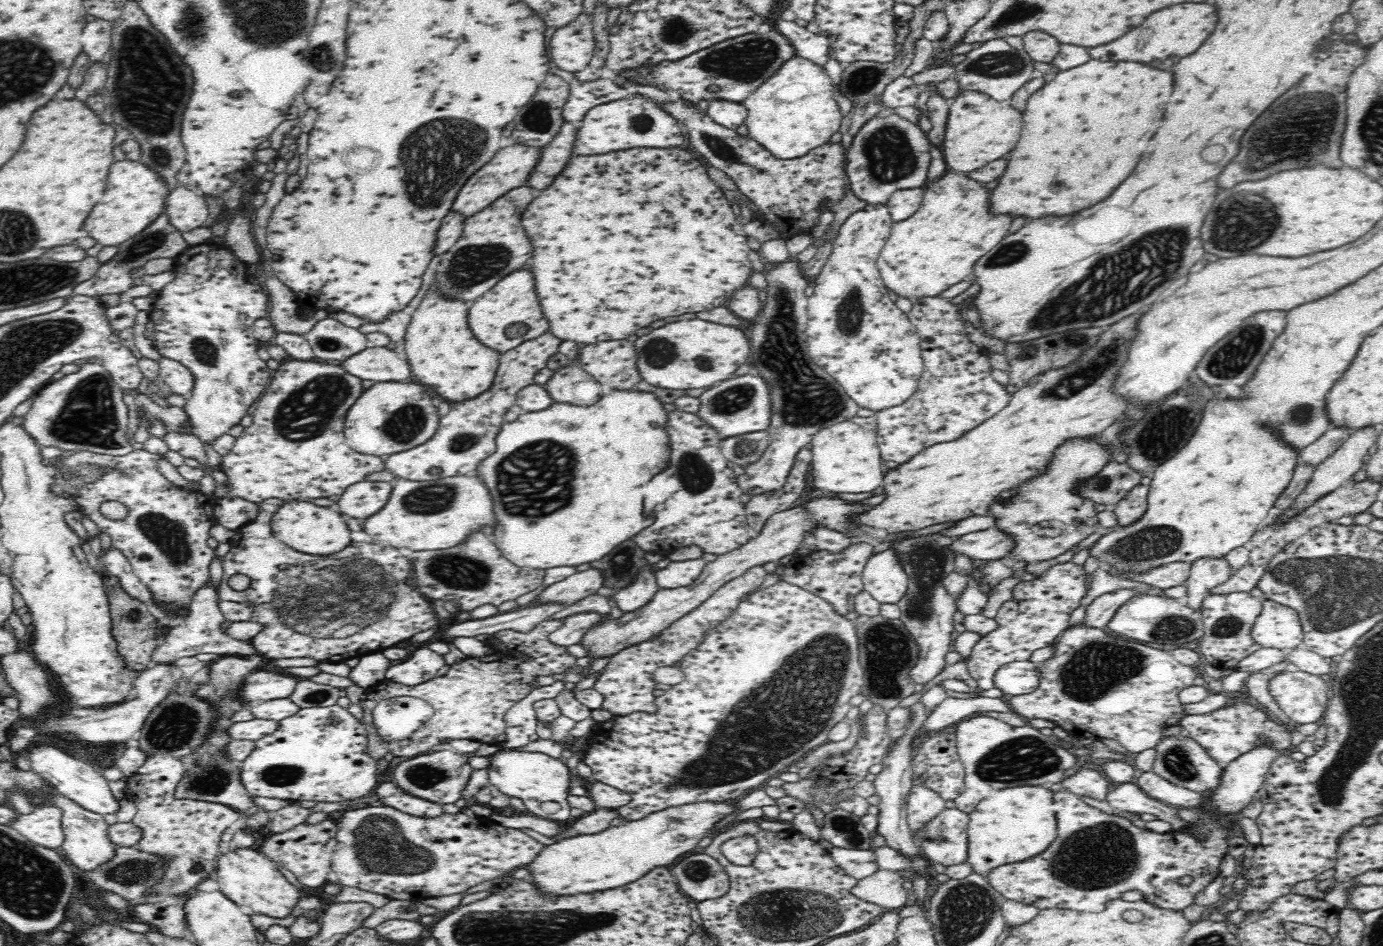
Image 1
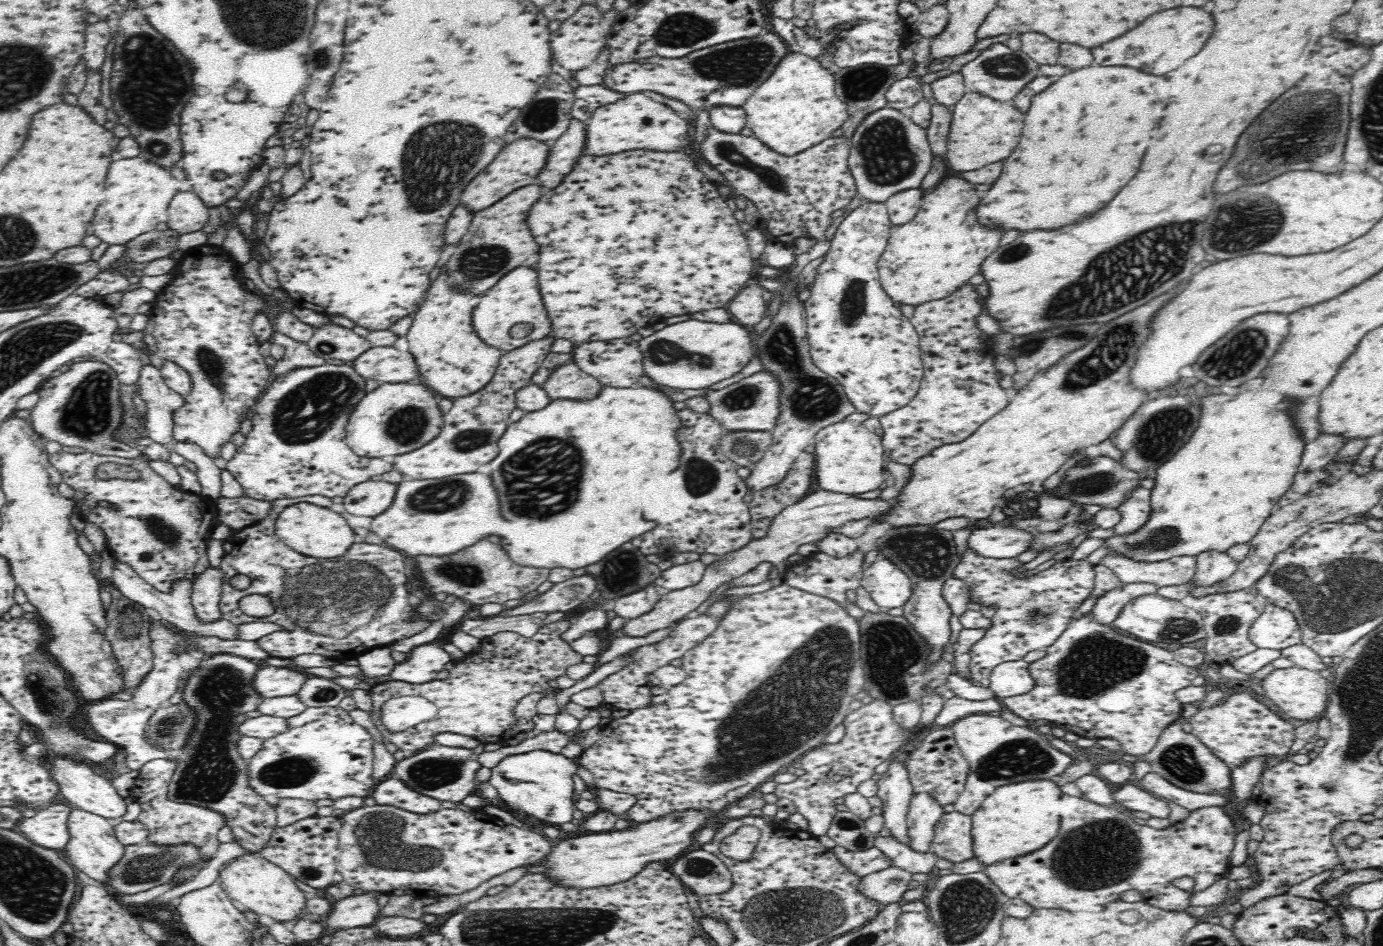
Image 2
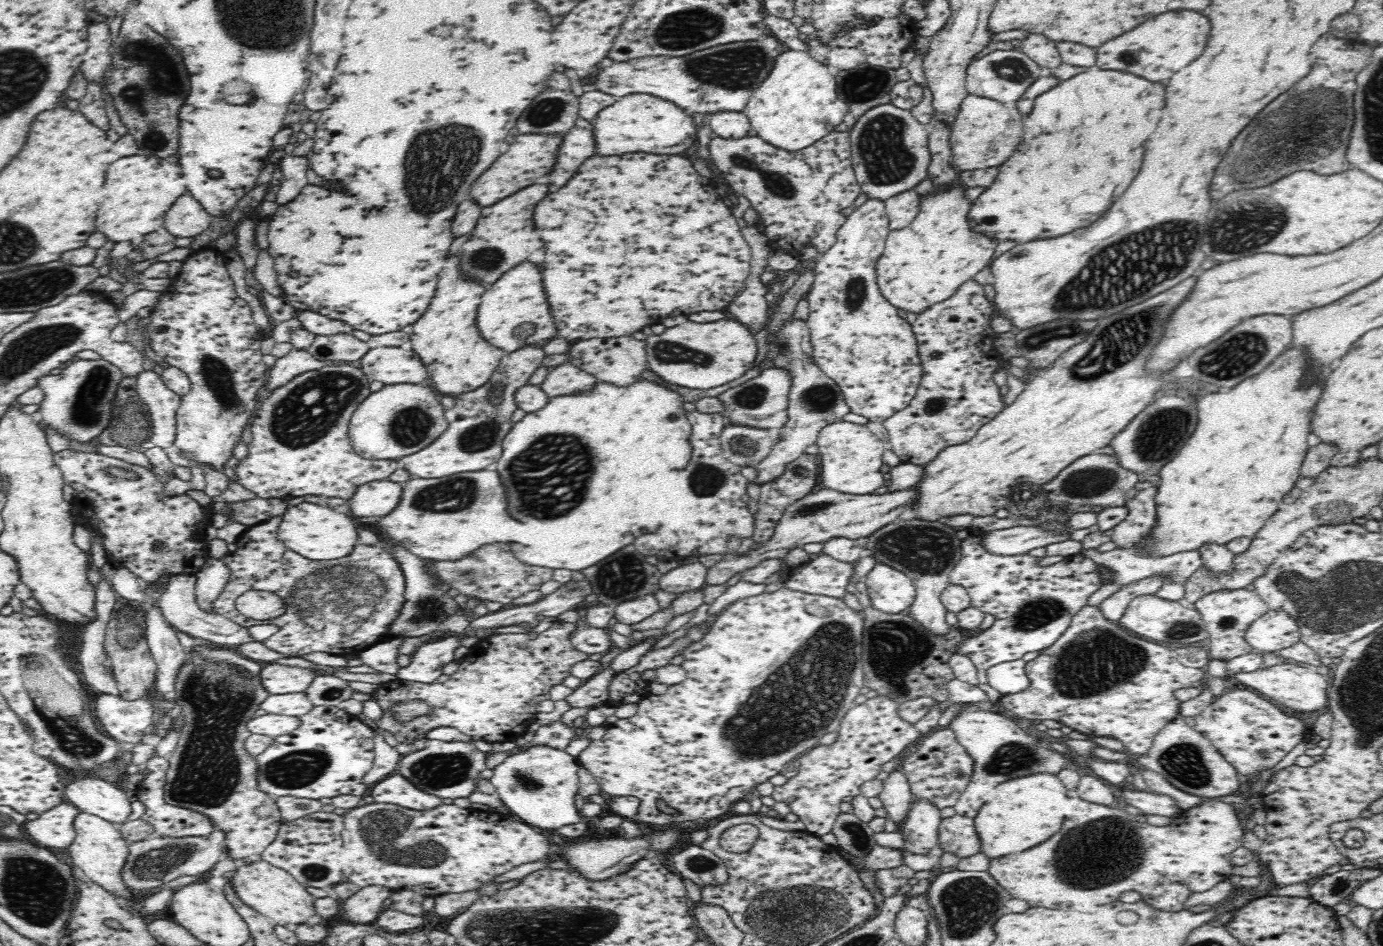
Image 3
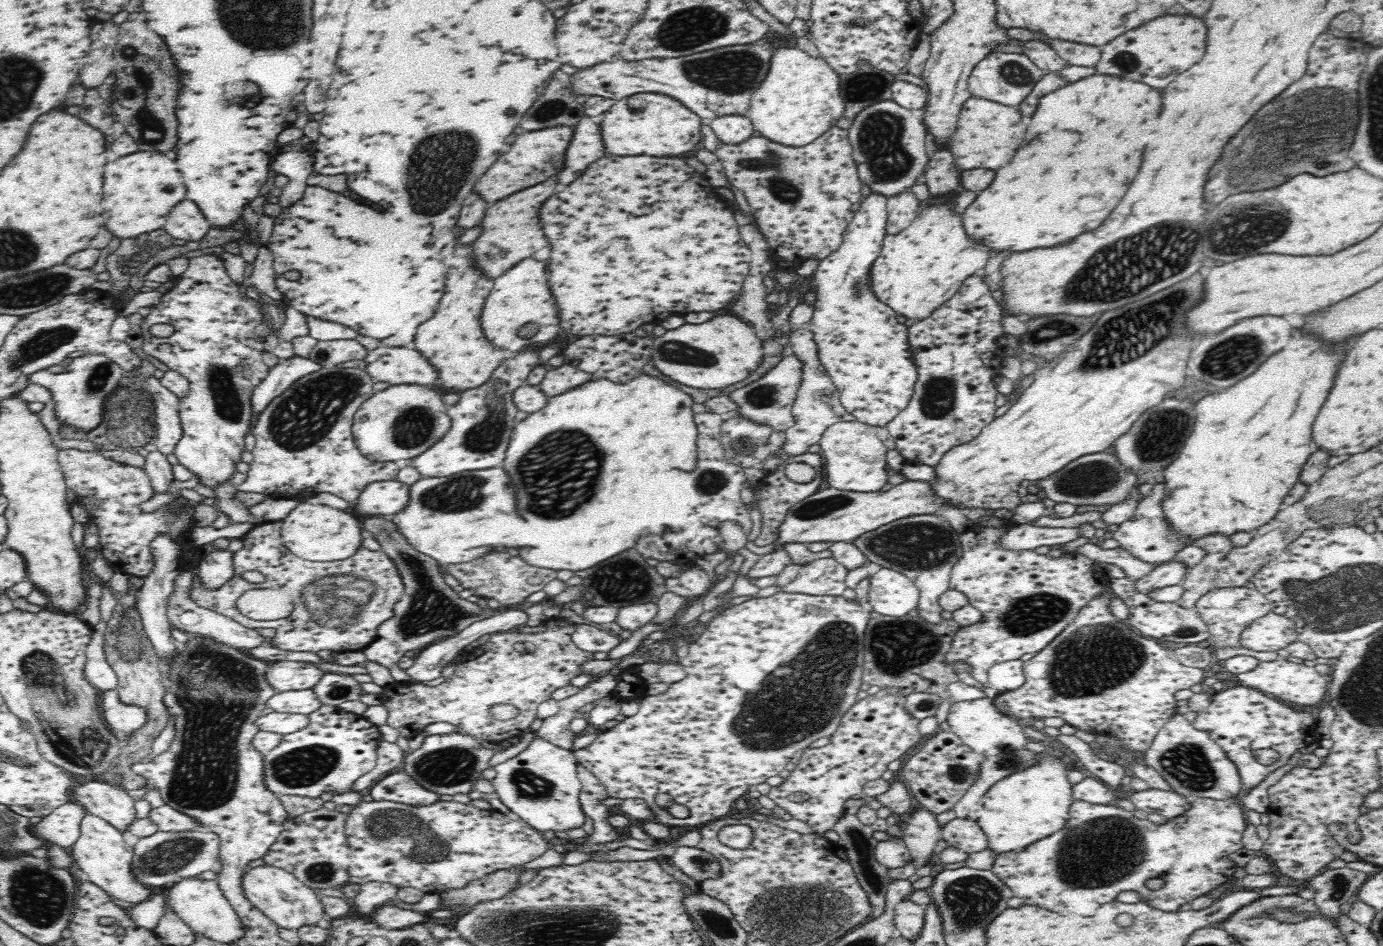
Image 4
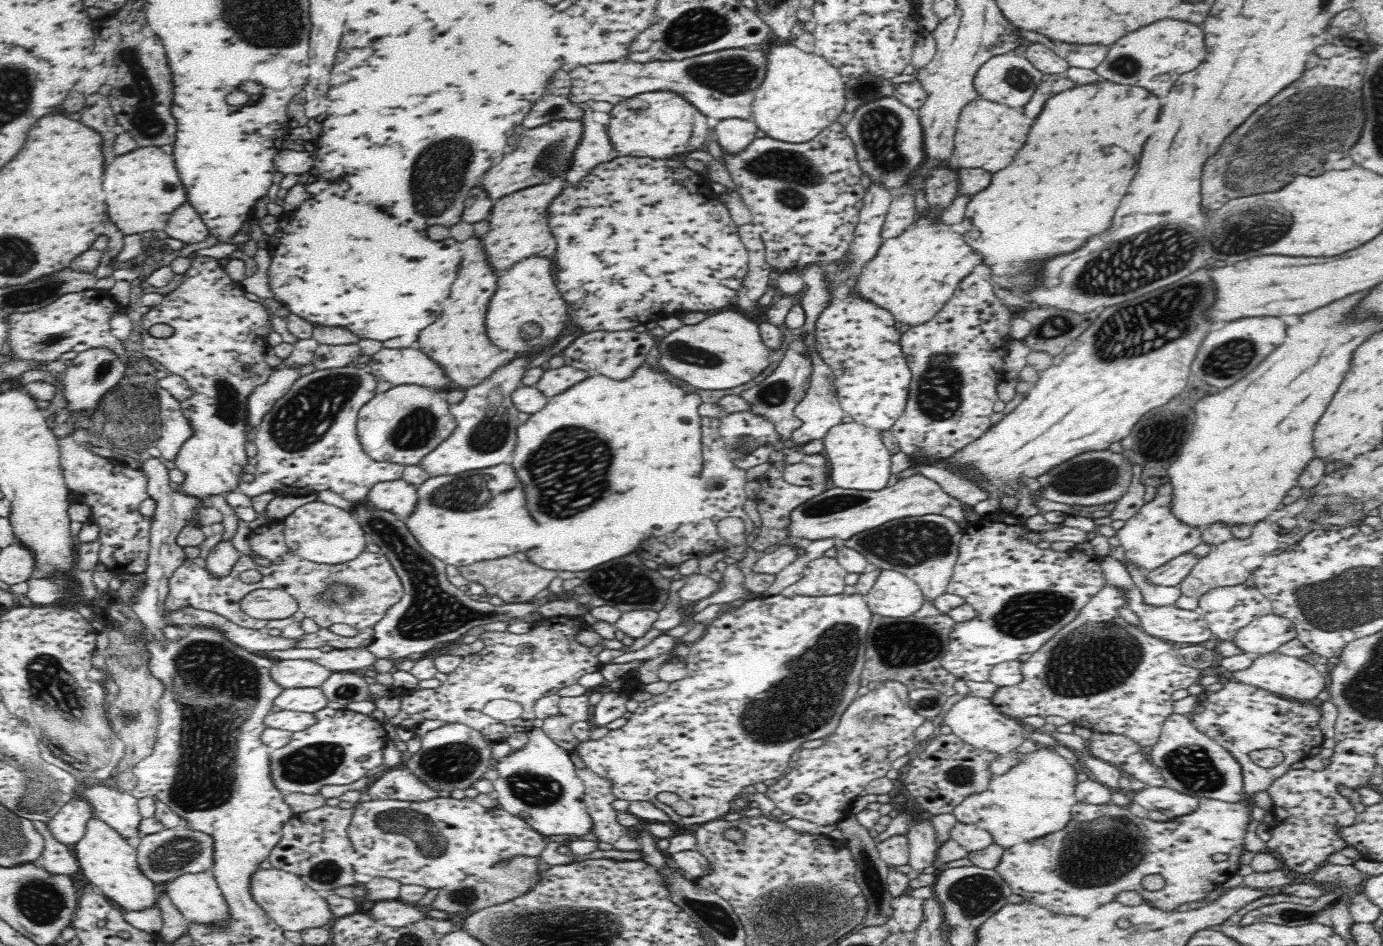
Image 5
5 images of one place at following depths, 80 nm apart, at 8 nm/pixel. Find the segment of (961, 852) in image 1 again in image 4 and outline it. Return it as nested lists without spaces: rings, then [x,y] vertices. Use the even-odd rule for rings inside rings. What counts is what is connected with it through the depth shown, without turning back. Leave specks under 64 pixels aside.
[[[958,818],[941,828],[942,839],[950,846],[962,849],[972,854],[989,848],[986,833],[976,821]]]

